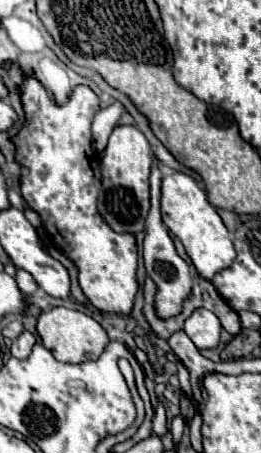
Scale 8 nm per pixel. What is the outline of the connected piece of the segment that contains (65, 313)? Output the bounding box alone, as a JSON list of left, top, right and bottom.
[37,307,109,363]

